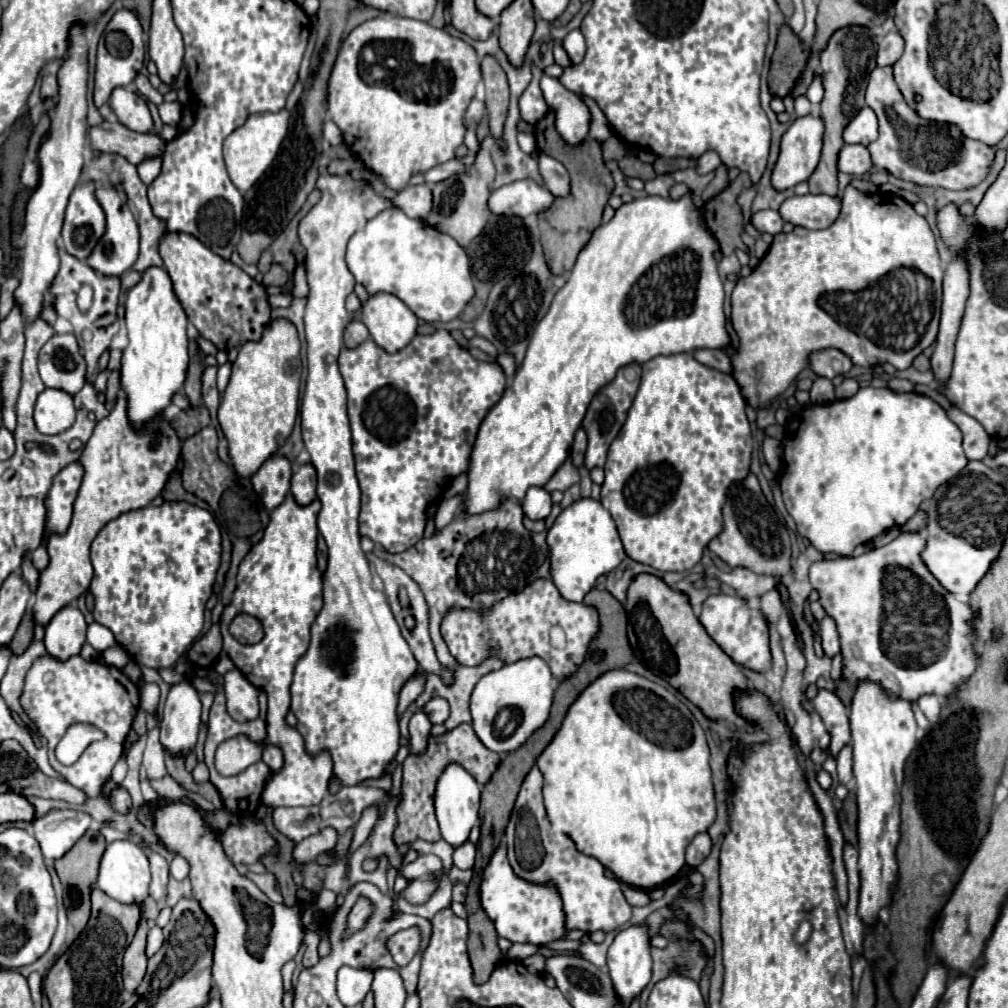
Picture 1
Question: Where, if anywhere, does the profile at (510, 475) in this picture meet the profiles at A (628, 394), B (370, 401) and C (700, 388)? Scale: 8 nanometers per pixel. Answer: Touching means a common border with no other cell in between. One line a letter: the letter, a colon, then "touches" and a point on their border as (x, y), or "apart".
A: touches (606, 385)
B: touches (478, 429)
C: touches (665, 355)

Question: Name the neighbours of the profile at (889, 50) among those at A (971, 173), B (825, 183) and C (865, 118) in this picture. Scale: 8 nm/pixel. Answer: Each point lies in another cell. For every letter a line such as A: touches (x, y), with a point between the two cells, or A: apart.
A: touches (884, 67)
B: touches (876, 53)
C: apart

